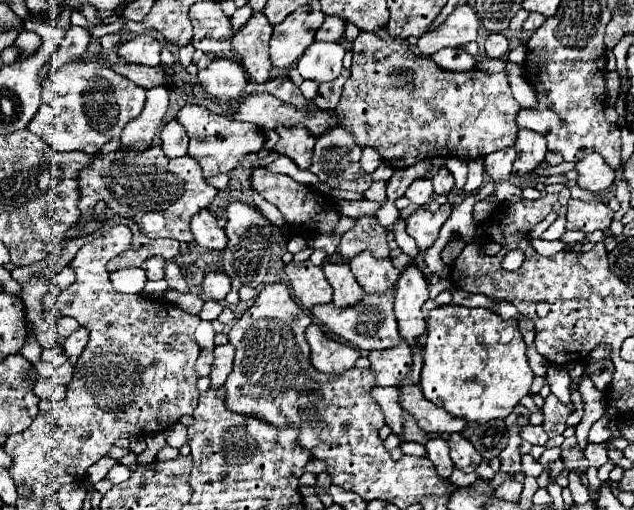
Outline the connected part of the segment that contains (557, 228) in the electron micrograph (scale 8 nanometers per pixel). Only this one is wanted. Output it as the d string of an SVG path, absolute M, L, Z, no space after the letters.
M557 217L557 221L541 235L543 239L561 239L561 235L567 231L567 225L565 225L565 217Z

